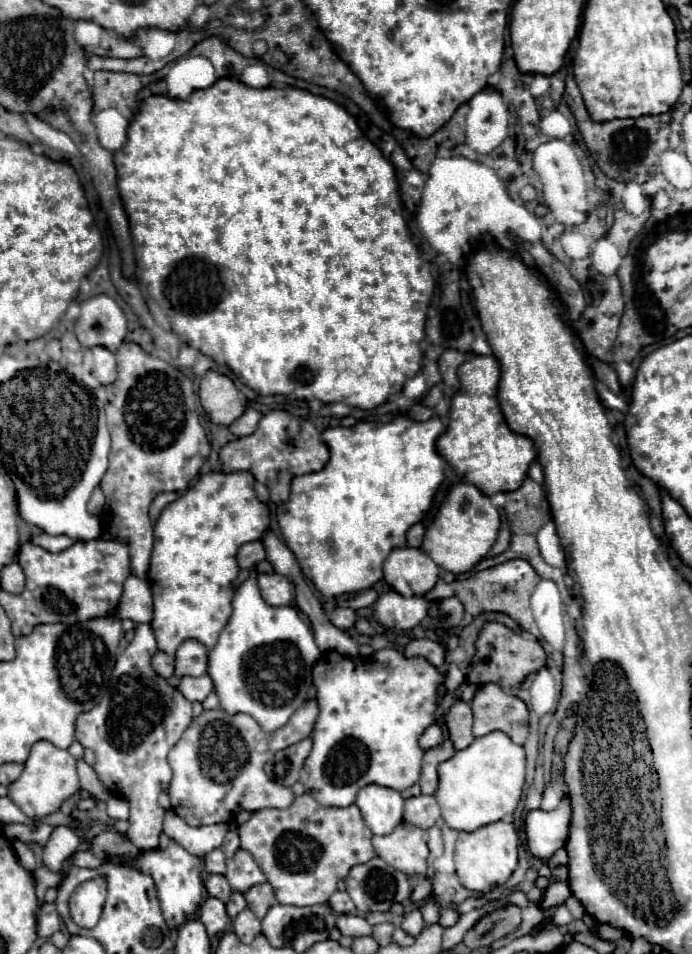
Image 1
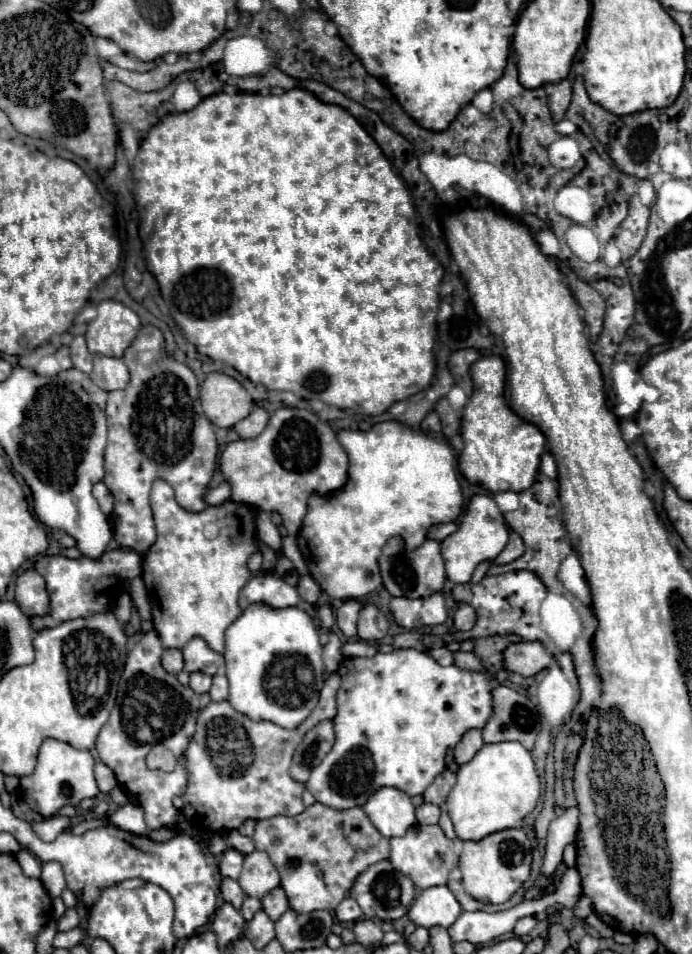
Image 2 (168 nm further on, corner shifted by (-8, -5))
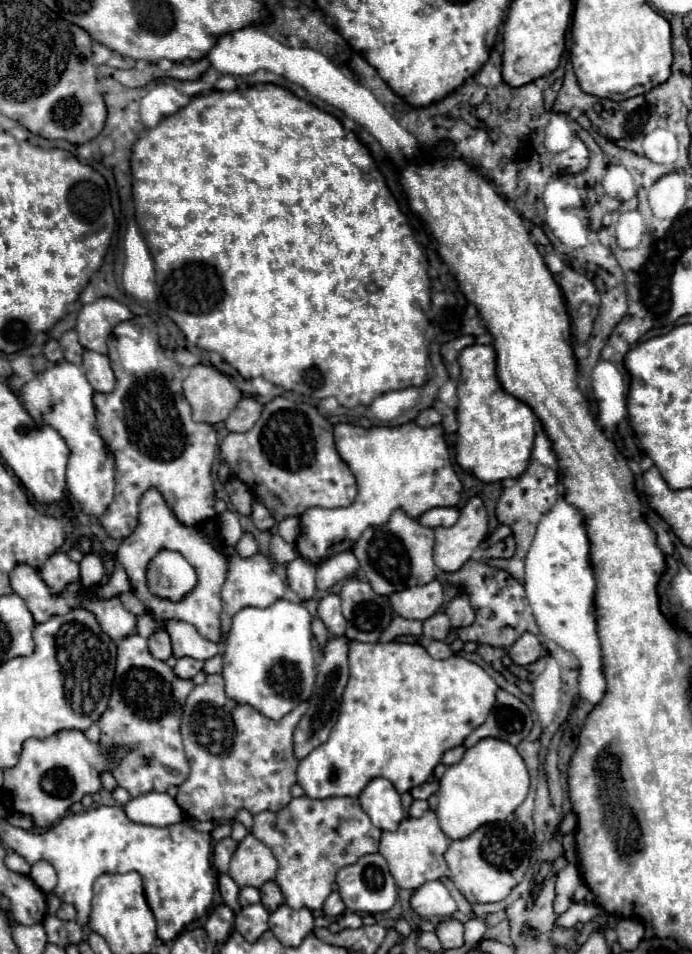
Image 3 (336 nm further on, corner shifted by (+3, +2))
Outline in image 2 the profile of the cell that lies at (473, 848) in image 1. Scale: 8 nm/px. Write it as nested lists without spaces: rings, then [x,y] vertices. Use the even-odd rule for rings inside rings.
[[[504,829],[480,841],[464,841],[460,855],[462,885],[478,901],[506,903],[528,879],[532,863],[532,847],[524,829]]]

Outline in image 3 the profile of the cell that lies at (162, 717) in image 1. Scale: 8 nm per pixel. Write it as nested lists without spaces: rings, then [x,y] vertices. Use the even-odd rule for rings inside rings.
[[[131,634],[119,642],[109,708],[103,712],[99,720],[99,742],[103,744],[103,748],[131,748],[131,752],[113,770],[117,784],[125,788],[131,796],[141,796],[153,790],[165,792],[169,786],[183,784],[189,776],[189,764],[183,752],[179,724],[181,708],[193,686],[195,684],[191,680],[175,676],[163,660],[153,658],[147,648],[147,640],[139,634]]]

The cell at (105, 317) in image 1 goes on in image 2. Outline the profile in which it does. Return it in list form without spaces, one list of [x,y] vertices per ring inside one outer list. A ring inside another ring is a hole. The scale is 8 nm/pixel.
[[[118,301],[98,303],[98,315],[88,323],[86,341],[90,353],[122,357],[140,331],[138,315]]]

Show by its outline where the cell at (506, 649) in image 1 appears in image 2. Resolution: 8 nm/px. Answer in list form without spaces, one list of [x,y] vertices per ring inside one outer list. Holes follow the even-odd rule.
[[[520,641],[510,643],[504,651],[504,669],[518,673],[524,679],[550,667],[552,657],[544,651],[540,641]]]

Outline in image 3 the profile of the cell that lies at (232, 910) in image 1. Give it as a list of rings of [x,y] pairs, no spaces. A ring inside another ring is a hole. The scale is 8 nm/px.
[[[245,886],[241,888],[241,894],[239,894],[239,904],[241,906],[249,906],[249,904],[255,904],[259,902],[259,890],[257,888],[251,888],[251,886]]]

